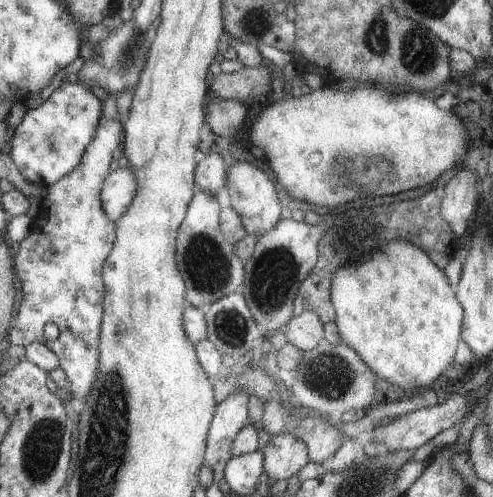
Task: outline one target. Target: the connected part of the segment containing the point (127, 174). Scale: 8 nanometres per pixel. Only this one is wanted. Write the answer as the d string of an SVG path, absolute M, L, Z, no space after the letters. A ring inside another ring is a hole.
M117 168L105 178L99 194L99 201L110 222L115 223L129 207L135 197L136 181L129 168Z

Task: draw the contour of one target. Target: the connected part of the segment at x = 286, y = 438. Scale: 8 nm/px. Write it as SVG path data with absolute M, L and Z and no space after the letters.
M291 431L269 435L269 440L259 451L262 453L263 458L263 472L274 481L289 479L309 462L306 445Z

